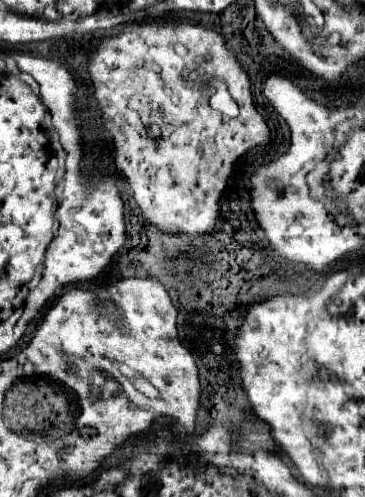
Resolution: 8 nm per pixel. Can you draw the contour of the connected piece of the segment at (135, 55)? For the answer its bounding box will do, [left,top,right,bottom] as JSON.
[89,20,269,236]

